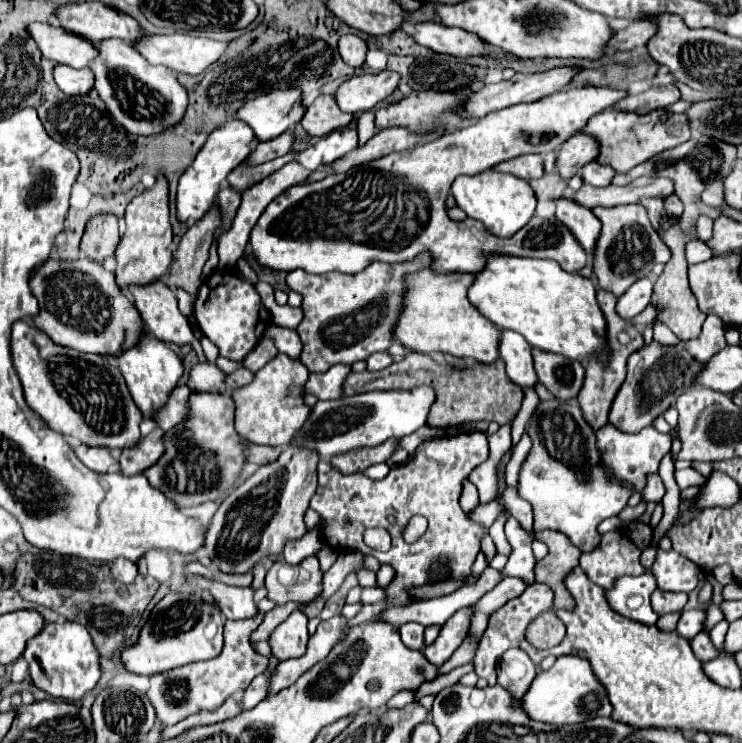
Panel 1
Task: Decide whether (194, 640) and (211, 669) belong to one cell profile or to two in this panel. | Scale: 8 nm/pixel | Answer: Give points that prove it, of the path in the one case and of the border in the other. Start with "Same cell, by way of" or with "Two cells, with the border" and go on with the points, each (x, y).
Two cells, with the border (150, 677), (163, 674), (180, 666), (211, 660), (219, 656), (223, 650), (223, 627), (225, 627), (225, 621)

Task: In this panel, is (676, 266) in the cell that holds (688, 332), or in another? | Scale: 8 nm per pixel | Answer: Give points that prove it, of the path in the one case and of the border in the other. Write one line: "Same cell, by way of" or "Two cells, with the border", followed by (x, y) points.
Same cell, by way of (679, 299)

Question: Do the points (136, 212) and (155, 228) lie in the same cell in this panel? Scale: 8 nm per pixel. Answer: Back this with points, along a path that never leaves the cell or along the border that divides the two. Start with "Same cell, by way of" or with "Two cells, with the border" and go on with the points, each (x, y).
Same cell, by way of (146, 219)

